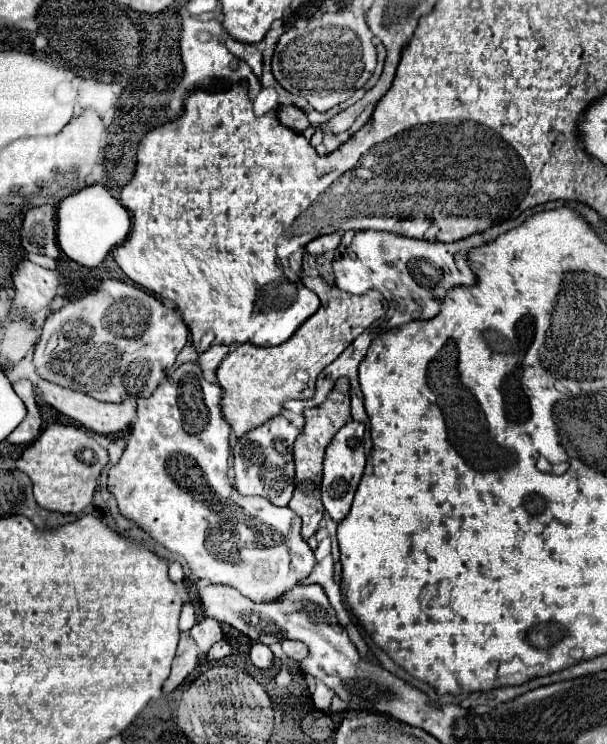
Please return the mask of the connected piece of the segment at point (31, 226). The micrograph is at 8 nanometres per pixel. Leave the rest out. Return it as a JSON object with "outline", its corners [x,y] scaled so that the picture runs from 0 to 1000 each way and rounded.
{"outline":[[[69,276],[43,286],[36,300],[36,329],[46,340],[69,340],[86,348],[99,345],[92,329],[92,278]]]}

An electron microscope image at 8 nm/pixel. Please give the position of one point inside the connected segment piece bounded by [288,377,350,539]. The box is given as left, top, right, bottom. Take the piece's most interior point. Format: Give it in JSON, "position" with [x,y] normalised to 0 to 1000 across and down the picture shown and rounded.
{"position":[530,569]}

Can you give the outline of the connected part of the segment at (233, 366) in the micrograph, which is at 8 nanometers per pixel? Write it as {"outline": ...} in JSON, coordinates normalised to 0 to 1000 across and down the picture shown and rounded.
{"outline":[[[527,370],[507,372],[501,383],[527,399],[527,413],[488,442],[488,448],[471,461],[451,466],[422,466],[415,461],[392,464],[382,474],[372,477],[356,499],[359,515],[369,523],[366,558],[389,587],[405,585],[409,579],[461,558],[474,536],[511,536],[517,531],[521,507],[530,501],[530,496],[544,491],[639,415],[633,399],[623,391],[577,397],[554,388],[550,383],[534,380]]]}

